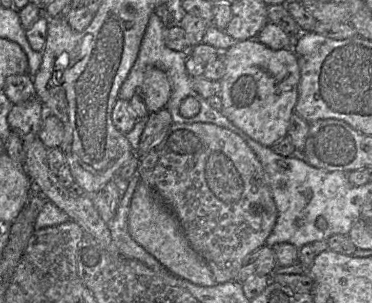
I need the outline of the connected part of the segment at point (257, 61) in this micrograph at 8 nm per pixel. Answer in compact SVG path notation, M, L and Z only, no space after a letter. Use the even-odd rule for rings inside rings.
M256 38L237 41L221 57L225 75L221 85L221 112L250 138L272 147L287 135L298 98L300 68L291 48L273 50Z

